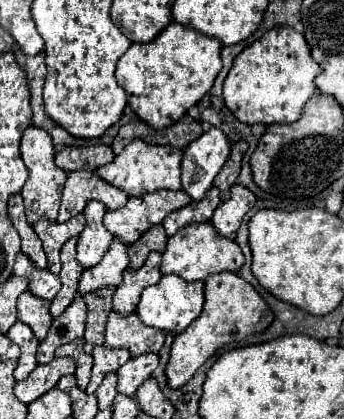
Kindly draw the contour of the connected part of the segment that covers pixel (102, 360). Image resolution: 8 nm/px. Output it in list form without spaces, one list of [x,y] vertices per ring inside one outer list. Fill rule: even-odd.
[[[97,345],[93,347],[93,359],[95,359],[95,365],[91,371],[91,381],[85,389],[87,393],[95,393],[103,377],[109,371],[117,371],[121,365],[125,365],[131,359],[131,355],[127,349],[107,349],[107,345]]]

